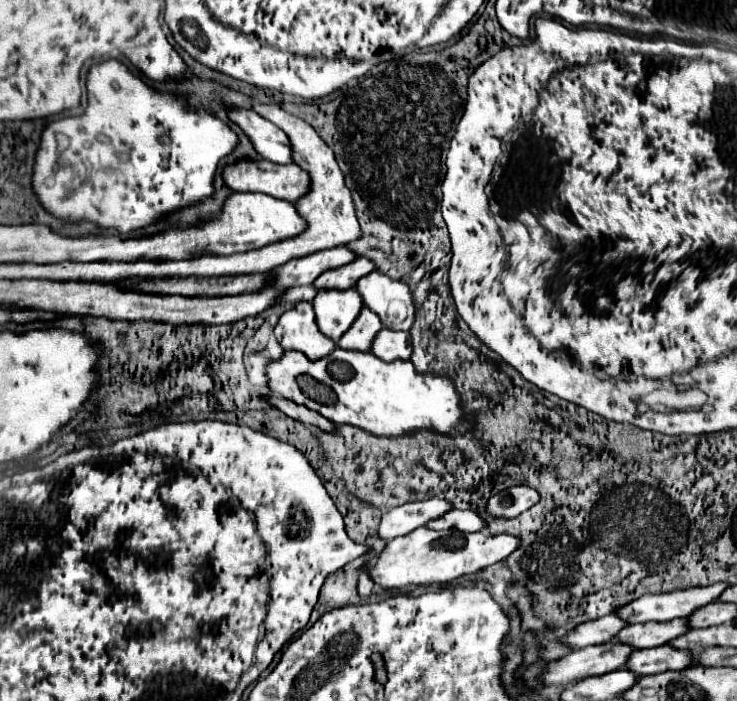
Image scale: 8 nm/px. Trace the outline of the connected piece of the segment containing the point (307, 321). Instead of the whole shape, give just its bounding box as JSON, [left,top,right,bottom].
[274,302,336,360]

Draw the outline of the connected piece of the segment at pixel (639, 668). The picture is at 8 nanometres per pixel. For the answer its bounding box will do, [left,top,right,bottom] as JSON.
[626,646,694,676]

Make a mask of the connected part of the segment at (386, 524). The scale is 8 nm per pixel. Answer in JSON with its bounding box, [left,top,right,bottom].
[378,498,454,542]

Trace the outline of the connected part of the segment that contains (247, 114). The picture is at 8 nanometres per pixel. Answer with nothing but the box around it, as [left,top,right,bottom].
[230,110,294,164]

